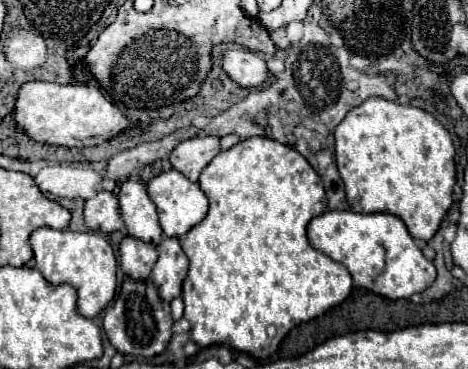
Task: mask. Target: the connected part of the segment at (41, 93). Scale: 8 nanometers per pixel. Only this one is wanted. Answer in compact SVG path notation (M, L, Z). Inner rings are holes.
M32 81L20 87L16 101L16 121L34 141L62 147L100 145L124 129L140 127L140 121L130 121L130 117L120 111L118 103L104 95L100 87L78 83L58 85L44 81Z

